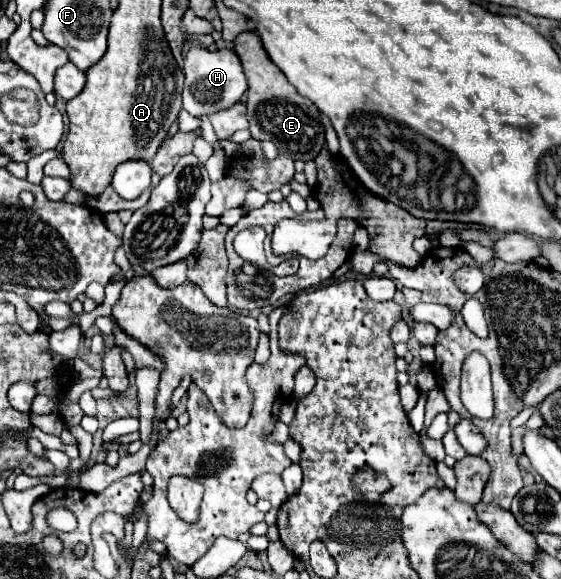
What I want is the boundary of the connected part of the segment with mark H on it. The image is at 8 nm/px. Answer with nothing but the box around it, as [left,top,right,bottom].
[184,46,248,118]

